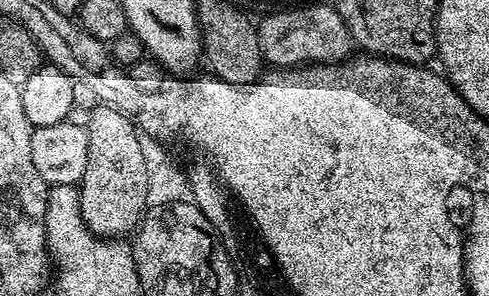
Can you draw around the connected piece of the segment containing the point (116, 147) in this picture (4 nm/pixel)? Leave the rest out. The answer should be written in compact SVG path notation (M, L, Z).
M102 104L93 108L85 121L88 131L87 171L78 186L83 223L97 237L125 239L141 224L149 205L140 134L135 123L114 108Z

